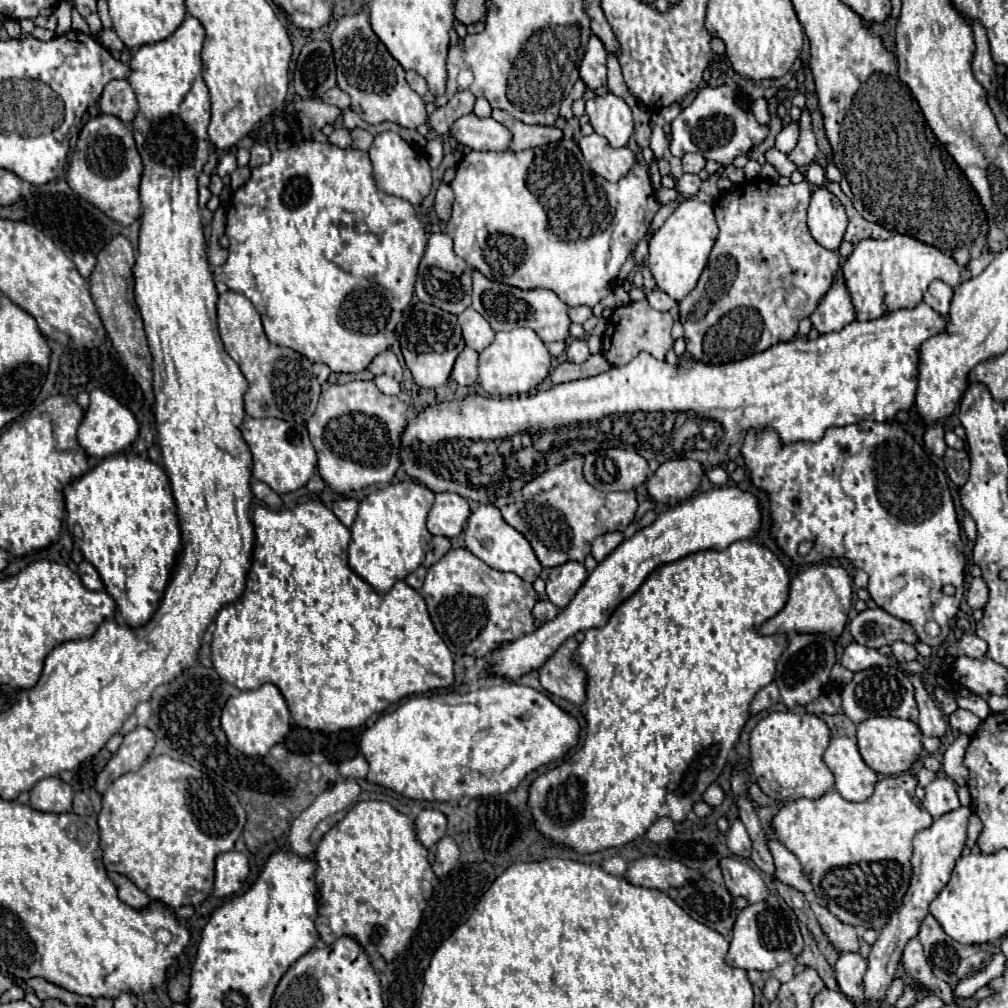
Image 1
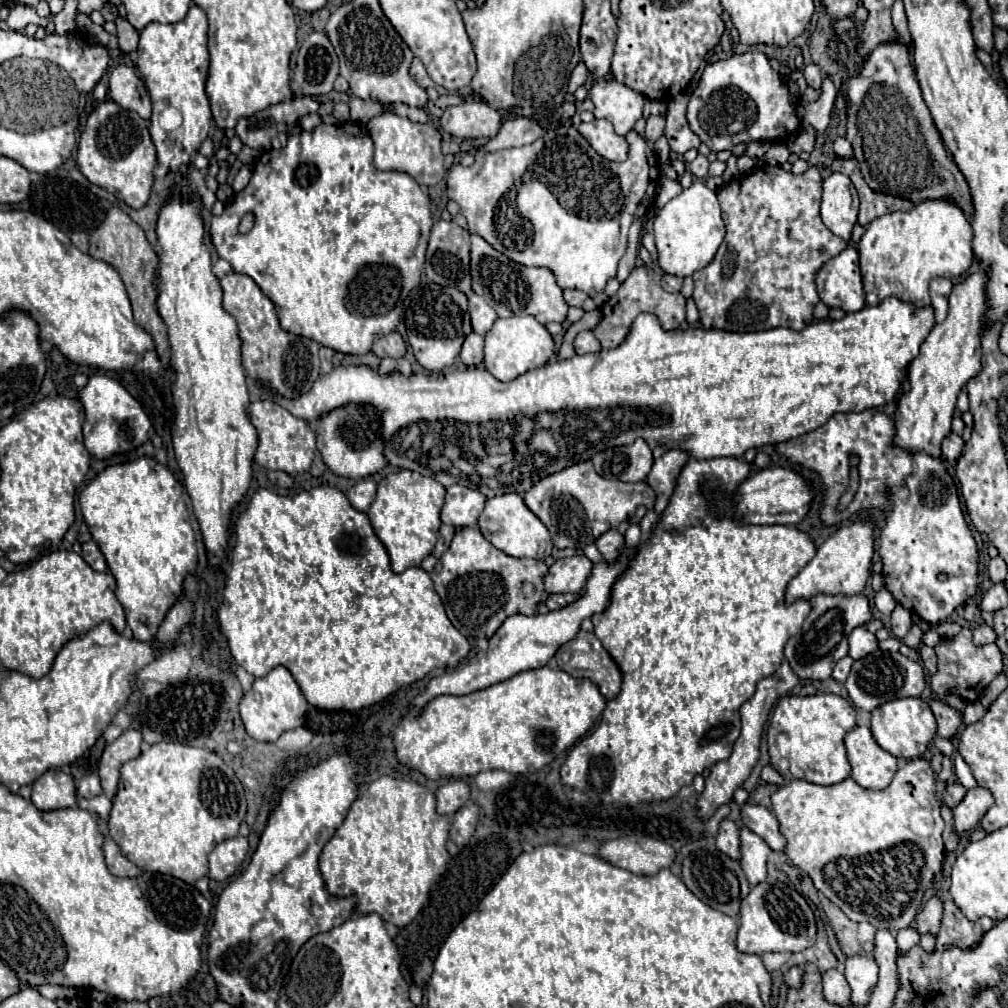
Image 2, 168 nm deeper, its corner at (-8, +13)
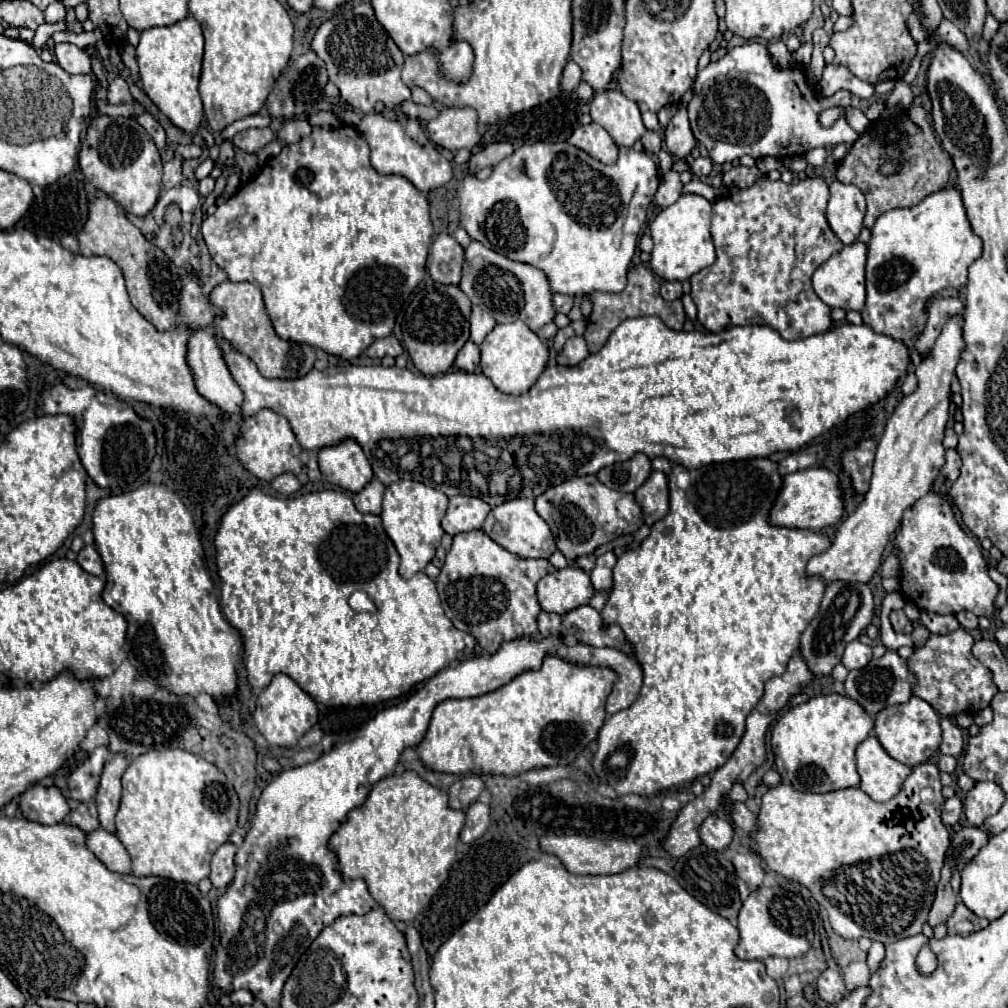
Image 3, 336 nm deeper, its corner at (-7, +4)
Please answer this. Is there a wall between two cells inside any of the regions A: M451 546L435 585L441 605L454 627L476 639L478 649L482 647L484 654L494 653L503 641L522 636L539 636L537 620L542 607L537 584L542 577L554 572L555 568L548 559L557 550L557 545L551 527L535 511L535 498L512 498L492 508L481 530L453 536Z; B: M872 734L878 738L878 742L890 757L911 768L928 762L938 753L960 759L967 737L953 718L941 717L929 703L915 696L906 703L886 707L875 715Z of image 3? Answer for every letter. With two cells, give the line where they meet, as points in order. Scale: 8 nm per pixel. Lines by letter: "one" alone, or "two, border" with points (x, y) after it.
A: two, border (480, 530), (506, 550), (517, 554), (521, 558), (547, 559)
B: two, border (941, 717), (939, 719), (939, 752)

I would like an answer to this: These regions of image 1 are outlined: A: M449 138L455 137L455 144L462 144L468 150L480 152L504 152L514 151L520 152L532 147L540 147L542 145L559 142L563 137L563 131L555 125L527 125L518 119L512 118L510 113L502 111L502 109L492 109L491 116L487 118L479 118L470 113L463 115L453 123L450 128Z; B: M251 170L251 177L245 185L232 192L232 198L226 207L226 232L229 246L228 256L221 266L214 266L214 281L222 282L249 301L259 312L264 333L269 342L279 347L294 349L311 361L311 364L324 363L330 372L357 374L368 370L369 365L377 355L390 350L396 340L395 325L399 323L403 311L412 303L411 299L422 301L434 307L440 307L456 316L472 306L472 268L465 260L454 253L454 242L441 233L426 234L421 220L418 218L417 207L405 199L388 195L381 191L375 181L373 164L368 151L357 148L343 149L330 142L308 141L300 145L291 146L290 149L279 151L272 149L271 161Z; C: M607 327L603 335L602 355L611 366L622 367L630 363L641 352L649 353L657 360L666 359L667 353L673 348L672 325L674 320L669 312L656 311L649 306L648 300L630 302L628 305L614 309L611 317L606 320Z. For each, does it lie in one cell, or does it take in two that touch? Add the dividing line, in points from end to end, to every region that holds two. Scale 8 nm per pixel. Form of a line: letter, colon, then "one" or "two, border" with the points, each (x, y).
A: two, border (489, 116), (500, 122), (512, 134), (509, 143), (510, 150)
B: two, border (429, 235), (424, 252), (417, 265), (413, 285), (413, 295), (415, 298)
C: one

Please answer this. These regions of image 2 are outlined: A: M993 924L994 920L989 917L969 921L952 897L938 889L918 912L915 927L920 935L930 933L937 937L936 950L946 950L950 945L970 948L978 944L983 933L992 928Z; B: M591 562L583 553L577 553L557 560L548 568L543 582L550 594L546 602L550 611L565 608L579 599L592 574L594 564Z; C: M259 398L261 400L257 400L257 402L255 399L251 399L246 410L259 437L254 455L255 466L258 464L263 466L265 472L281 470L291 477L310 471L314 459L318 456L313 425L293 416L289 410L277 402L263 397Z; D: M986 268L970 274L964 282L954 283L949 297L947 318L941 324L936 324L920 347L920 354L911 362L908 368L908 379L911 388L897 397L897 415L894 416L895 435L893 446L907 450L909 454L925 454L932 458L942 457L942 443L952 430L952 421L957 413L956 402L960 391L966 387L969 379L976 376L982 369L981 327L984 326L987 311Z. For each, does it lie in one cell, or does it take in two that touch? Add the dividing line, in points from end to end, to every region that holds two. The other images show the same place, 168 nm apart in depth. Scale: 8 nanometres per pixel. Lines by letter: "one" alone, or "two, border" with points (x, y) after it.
A: two, border (945, 893), (943, 895), (943, 913), (938, 932), (935, 935)
B: two, border (550, 594), (563, 592), (578, 592), (580, 594)
C: one
D: one

